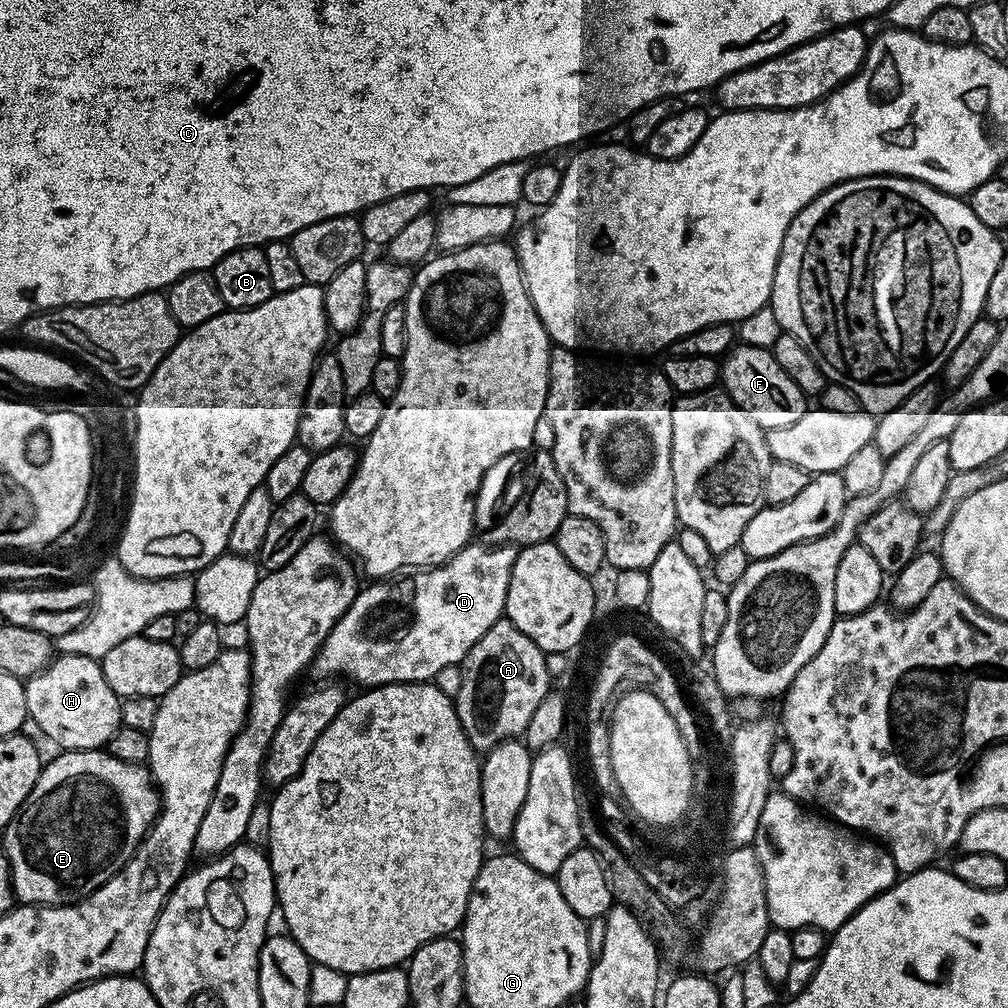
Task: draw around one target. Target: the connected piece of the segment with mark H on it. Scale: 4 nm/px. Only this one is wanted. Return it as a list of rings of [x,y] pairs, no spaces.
[[[57,655],[52,663],[24,684],[31,723],[36,723],[64,750],[100,750],[121,727],[121,697],[106,682],[101,661],[88,656]]]

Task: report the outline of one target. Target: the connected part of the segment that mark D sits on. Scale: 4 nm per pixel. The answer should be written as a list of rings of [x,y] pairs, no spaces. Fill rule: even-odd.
[[[468,543],[457,556],[450,557],[439,568],[416,570],[399,578],[369,583],[372,584],[369,588],[361,587],[346,614],[342,614],[320,647],[314,661],[314,672],[324,676],[320,678],[349,676],[364,684],[360,686],[379,686],[428,682],[435,678],[442,666],[460,664],[478,638],[482,638],[482,634],[486,634],[486,630],[504,616],[506,590],[510,586],[510,574],[517,554],[517,549],[512,546],[487,548],[476,543]]]

